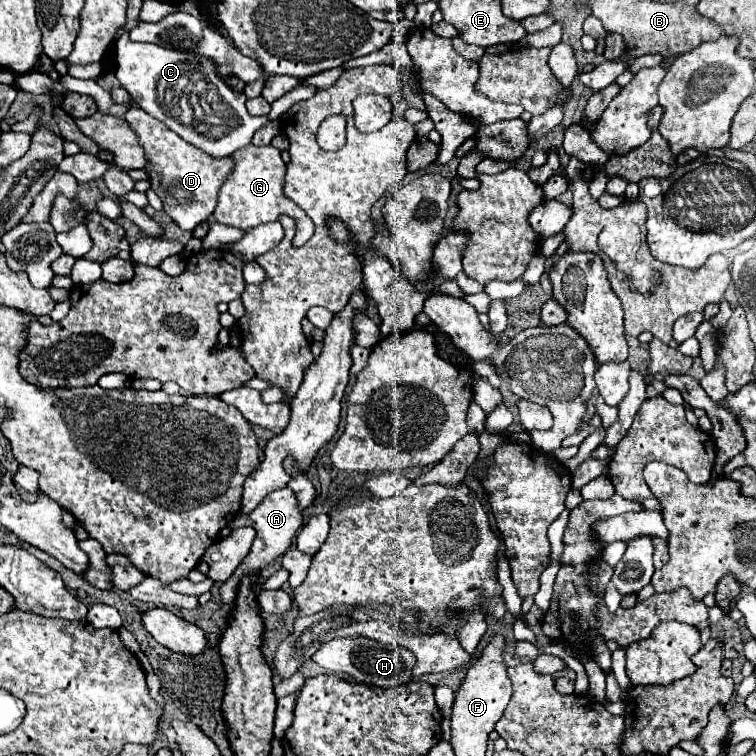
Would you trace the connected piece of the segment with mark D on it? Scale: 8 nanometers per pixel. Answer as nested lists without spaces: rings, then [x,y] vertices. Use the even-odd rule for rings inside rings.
[[[47,76],[47,86],[45,86],[45,94],[47,92],[79,92],[79,94],[89,94],[97,100],[99,112],[103,114],[115,114],[125,118],[131,128],[137,132],[141,146],[145,148],[147,160],[149,160],[149,174],[155,192],[161,196],[163,200],[163,210],[171,216],[171,220],[181,228],[191,232],[197,224],[205,222],[215,208],[217,202],[217,192],[225,180],[225,176],[231,172],[233,162],[231,158],[211,158],[209,154],[205,154],[203,150],[187,144],[183,138],[179,138],[173,130],[169,130],[167,126],[163,126],[163,122],[147,116],[143,110],[139,110],[135,104],[115,104],[111,100],[111,94],[107,90],[103,90],[97,82],[93,80],[77,80],[71,76],[59,76],[59,80],[51,80]]]

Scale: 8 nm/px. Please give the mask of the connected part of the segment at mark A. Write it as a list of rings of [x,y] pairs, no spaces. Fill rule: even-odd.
[[[283,488],[283,490],[275,490],[271,494],[267,494],[267,498],[263,498],[263,502],[251,510],[249,514],[237,514],[237,518],[233,518],[233,522],[229,524],[231,528],[241,528],[241,526],[251,526],[255,528],[257,536],[253,540],[253,546],[251,546],[251,552],[247,554],[247,558],[243,560],[243,564],[235,570],[235,574],[221,584],[221,598],[225,604],[233,604],[235,602],[235,596],[237,596],[237,586],[239,586],[239,580],[245,576],[245,574],[253,574],[253,572],[261,572],[267,564],[271,564],[277,556],[285,554],[289,550],[289,544],[295,536],[295,532],[303,526],[303,510],[299,508],[297,504],[297,498],[293,494],[291,488]]]

